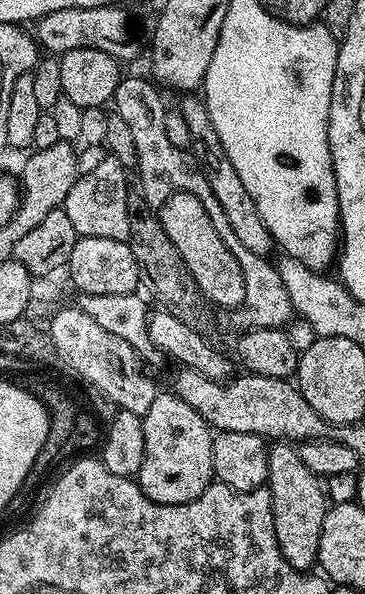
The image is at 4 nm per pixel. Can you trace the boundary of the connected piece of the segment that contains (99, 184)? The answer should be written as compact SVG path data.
M106 157L99 166L91 169L91 173L78 175L75 185L71 185L71 193L65 198L65 212L75 225L78 236L111 237L111 241L126 241L130 232L127 221L127 201L131 192L127 168L112 157Z

